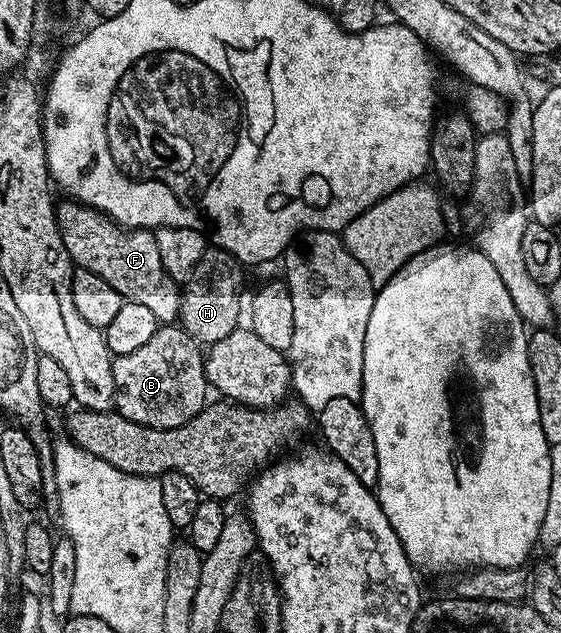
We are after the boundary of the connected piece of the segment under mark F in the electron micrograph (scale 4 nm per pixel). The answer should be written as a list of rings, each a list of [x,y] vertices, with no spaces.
[[[65,200],[57,206],[56,219],[59,223],[60,233],[63,234],[63,246],[66,247],[73,264],[77,268],[94,272],[109,283],[110,287],[118,291],[124,300],[139,303],[153,312],[157,322],[173,324],[180,314],[181,288],[175,276],[168,273],[158,249],[157,239],[151,230],[134,229],[124,230],[115,220],[105,213],[88,206],[80,206],[73,200]]]

